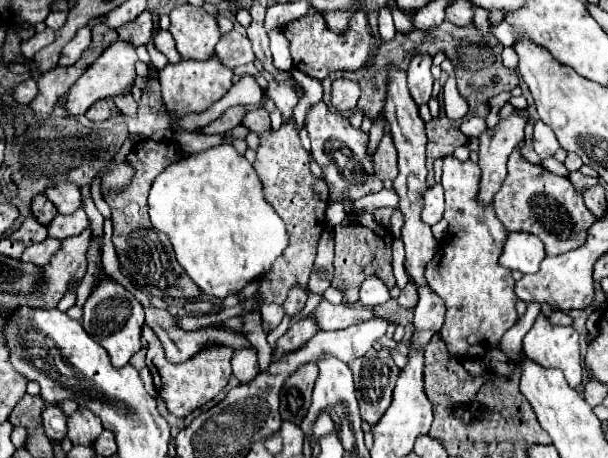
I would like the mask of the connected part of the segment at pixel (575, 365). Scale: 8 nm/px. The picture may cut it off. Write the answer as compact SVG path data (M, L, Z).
M539 312L533 328L523 338L523 352L527 354L527 358L531 358L533 362L537 362L545 368L559 368L573 388L577 388L581 384L581 380L583 380L581 346L579 346L579 334L575 332L573 326L551 324L551 320L543 312Z

